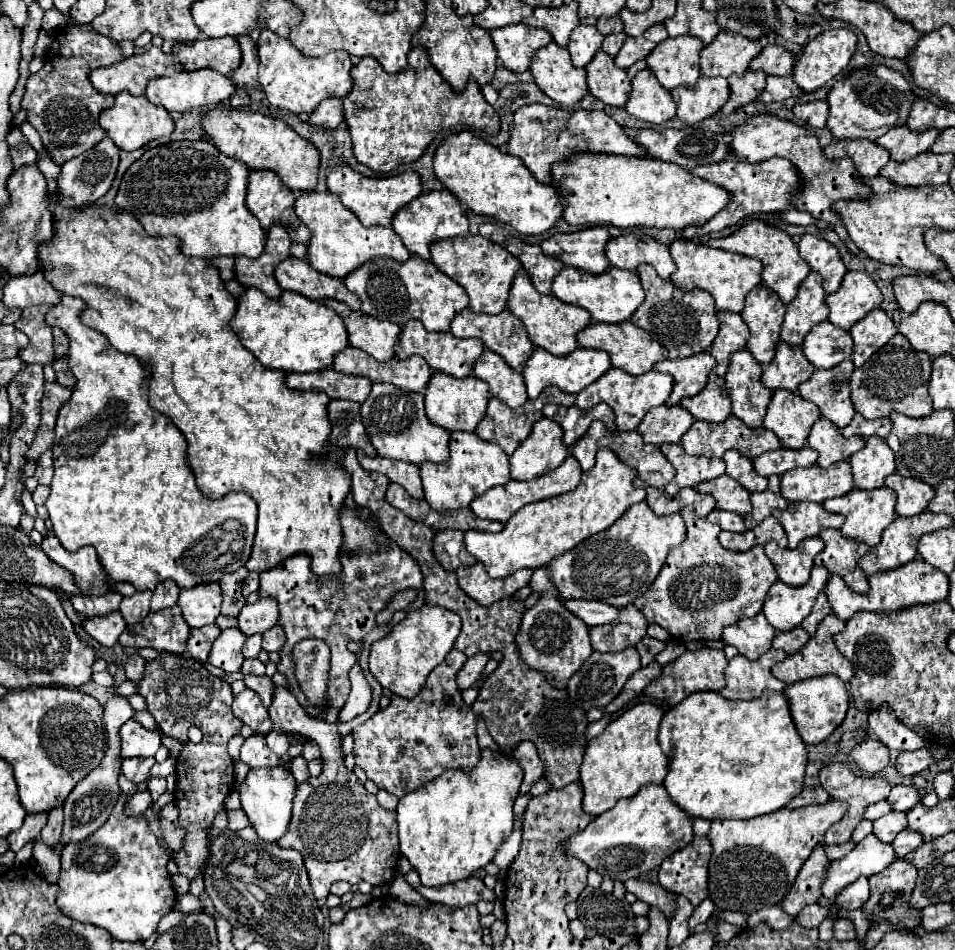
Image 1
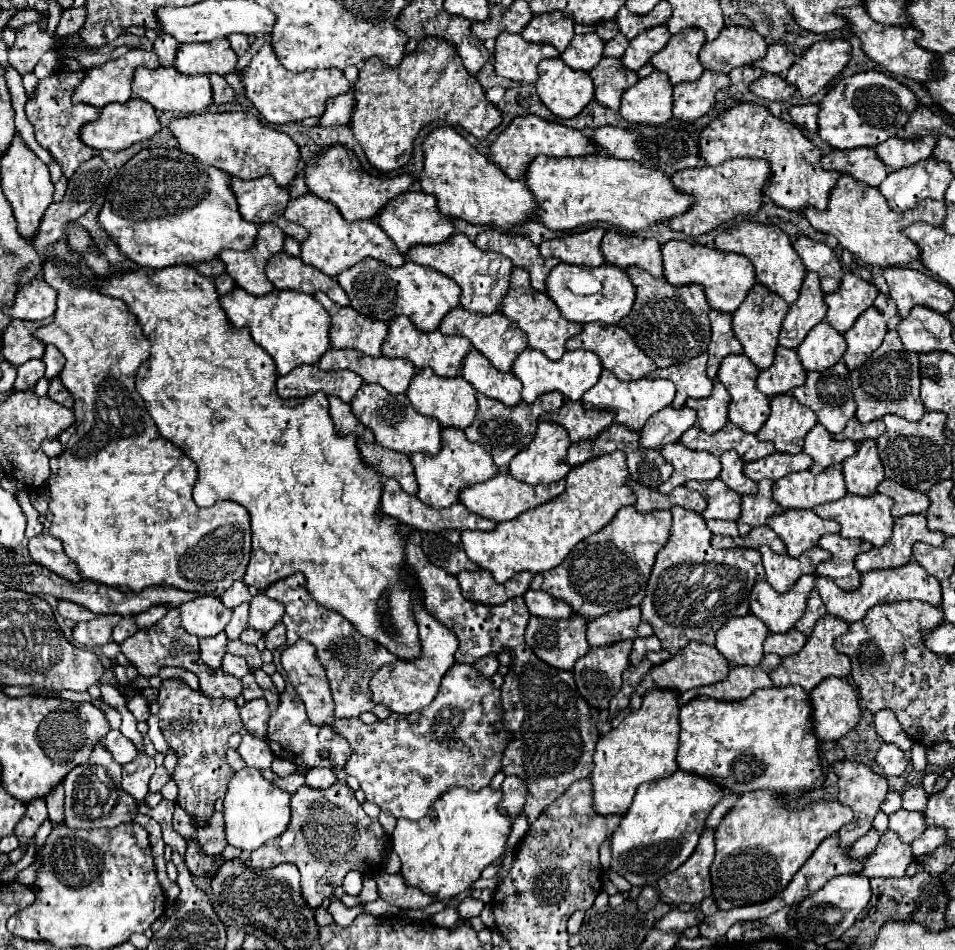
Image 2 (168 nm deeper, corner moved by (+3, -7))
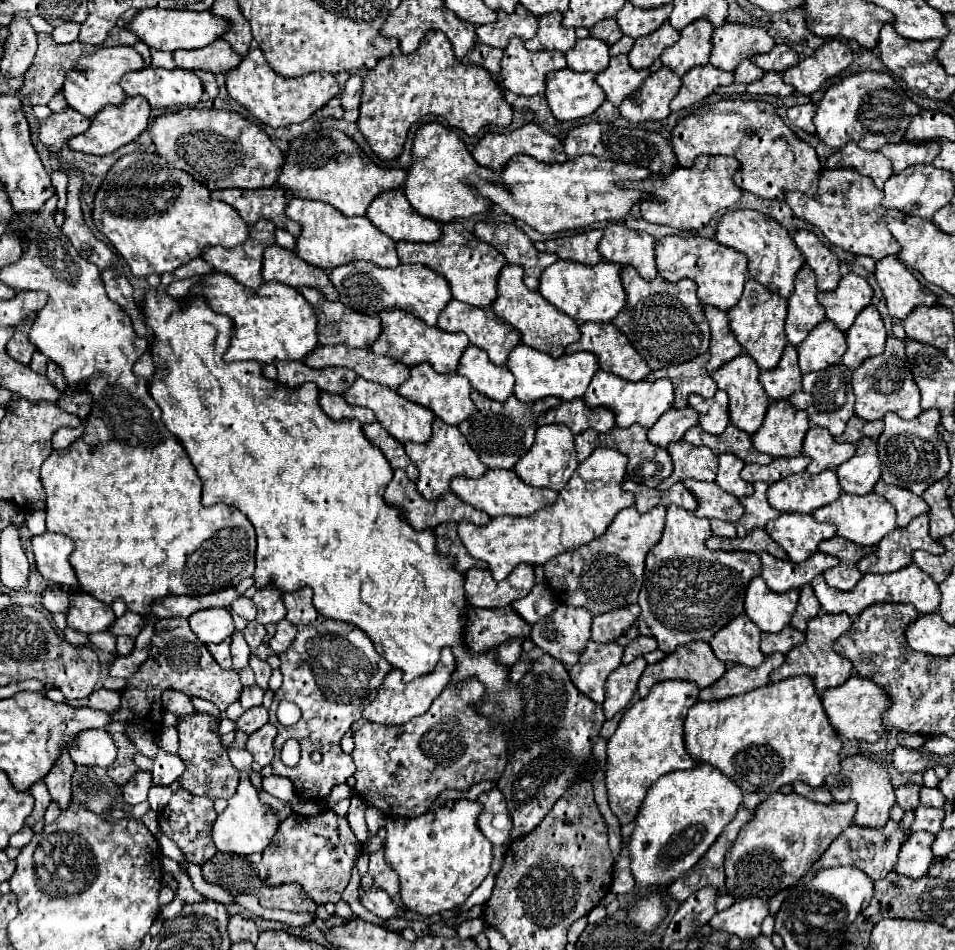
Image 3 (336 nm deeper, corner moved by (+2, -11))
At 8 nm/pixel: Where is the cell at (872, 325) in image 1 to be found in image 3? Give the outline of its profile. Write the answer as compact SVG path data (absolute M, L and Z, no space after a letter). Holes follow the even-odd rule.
M872 304L858 314L856 322L846 332L846 344L848 344L848 350L844 352L842 362L850 370L856 370L866 358L872 358L884 352L886 330L878 310Z

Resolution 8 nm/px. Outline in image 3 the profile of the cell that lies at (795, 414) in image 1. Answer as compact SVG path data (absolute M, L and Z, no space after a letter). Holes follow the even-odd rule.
M788 400L770 402L764 424L752 436L752 446L770 456L798 456L810 428L808 414L796 410Z

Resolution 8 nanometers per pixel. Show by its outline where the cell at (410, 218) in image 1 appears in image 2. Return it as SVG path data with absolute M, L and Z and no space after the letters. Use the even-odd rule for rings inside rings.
M413 190L401 194L399 198L393 198L379 212L377 224L397 244L401 254L407 254L411 246L417 246L417 244L439 244L455 232L453 222L447 216L441 216L441 212L437 210L437 200L425 192L413 192Z

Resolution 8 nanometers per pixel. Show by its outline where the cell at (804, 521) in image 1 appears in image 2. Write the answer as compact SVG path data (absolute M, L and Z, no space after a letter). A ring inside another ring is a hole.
M787 510L777 516L769 516L769 528L785 542L787 554L797 558L801 552L817 546L817 540L825 534L837 534L839 524L819 518L813 510Z

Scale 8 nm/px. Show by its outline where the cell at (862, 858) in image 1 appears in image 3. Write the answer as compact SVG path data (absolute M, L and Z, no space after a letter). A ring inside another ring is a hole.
M912 832L904 846L900 848L900 856L896 862L896 872L910 876L910 878L920 878L928 874L928 868L934 862L934 854L930 852L930 844L934 842L934 834L926 832Z

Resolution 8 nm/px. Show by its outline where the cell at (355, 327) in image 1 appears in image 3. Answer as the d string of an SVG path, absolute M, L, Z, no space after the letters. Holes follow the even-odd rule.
M314 288L298 290L310 306L314 306L318 318L318 342L320 344L346 344L350 348L368 348L380 334L380 318L366 316L350 310L342 302L328 302Z

